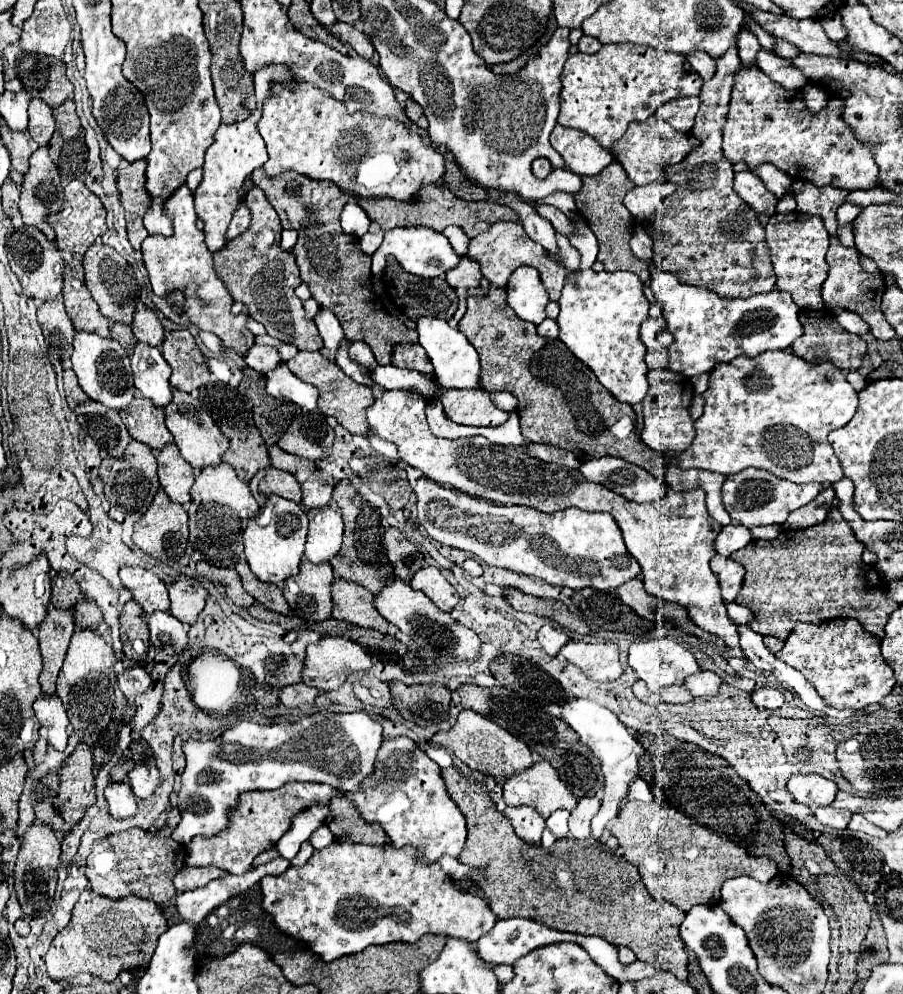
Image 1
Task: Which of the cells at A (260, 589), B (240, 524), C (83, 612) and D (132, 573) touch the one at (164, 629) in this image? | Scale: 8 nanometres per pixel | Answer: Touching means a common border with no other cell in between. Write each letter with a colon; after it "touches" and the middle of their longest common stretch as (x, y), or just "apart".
A: apart
B: apart
C: apart
D: touches (158, 610)

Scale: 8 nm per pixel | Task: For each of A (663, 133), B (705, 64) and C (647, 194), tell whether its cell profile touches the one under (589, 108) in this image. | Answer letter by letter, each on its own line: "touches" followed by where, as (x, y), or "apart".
A: touches (627, 127)
B: touches (693, 69)
C: apart

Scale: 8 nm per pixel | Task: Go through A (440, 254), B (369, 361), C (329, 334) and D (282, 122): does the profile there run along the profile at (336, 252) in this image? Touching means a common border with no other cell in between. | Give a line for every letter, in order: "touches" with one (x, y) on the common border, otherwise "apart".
A: touches (370, 257)
B: touches (369, 346)
C: touches (337, 320)
D: touches (309, 178)

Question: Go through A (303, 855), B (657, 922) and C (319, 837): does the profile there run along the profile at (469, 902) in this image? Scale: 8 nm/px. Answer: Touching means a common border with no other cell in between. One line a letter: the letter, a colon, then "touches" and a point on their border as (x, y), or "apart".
A: touches (305, 863)
B: touches (489, 905)
C: touches (325, 846)

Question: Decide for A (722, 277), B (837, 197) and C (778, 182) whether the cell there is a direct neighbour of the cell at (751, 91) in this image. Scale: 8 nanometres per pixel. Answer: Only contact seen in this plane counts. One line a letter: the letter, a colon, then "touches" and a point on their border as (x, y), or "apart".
A: touches (726, 116)
B: touches (819, 185)
C: touches (775, 166)

